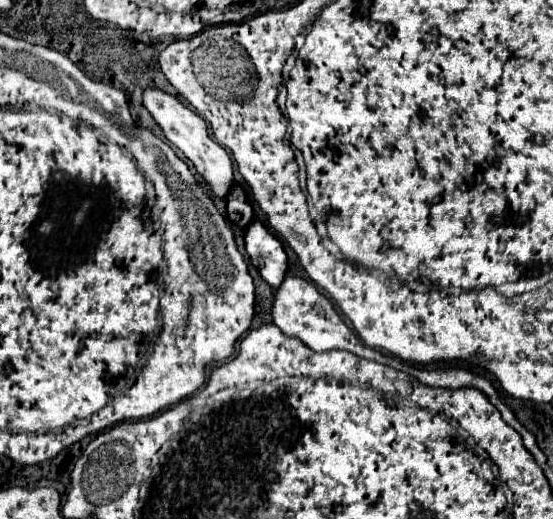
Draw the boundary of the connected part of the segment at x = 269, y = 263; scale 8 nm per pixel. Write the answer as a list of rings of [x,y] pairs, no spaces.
[[[251,220],[249,228],[245,230],[245,250],[251,264],[261,272],[263,280],[269,282],[271,288],[281,286],[287,272],[287,254],[283,252],[281,242],[263,226],[263,222]]]

